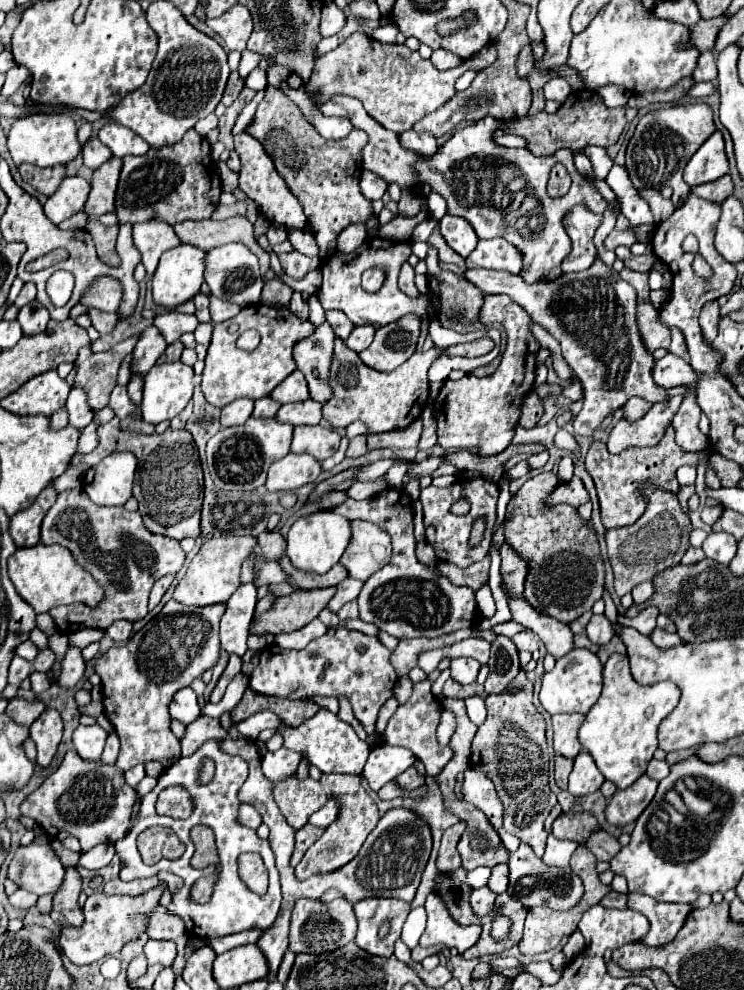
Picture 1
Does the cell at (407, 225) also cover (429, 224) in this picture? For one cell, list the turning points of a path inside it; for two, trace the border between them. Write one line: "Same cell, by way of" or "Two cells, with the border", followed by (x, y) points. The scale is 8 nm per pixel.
Two cells, with the border (412, 238), (413, 229), (421, 221), (431, 217)

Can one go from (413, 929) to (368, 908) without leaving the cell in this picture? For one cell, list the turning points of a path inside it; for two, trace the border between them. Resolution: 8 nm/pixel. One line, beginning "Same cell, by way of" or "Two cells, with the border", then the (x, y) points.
Two cells, with the border (400, 940), (403, 925), (405, 924), (407, 917), (409, 916), (410, 910), (412, 909)

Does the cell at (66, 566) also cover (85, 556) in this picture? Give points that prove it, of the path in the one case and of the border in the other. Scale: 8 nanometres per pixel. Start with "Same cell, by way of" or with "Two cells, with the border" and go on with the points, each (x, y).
Two cells, with the border (40, 542), (45, 545), (59, 544), (69, 549), (75, 561), (85, 571), (88, 571), (99, 585), (103, 586), (104, 591)

